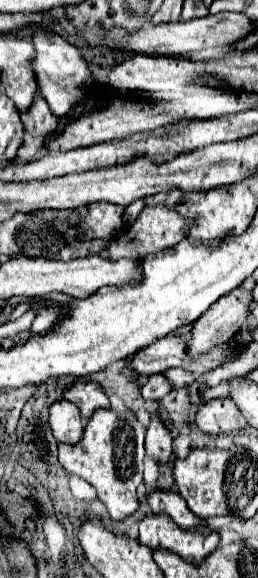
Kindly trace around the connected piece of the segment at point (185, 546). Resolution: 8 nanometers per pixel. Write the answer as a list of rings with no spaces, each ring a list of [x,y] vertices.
[[[147,514],[139,522],[139,542],[149,548],[167,548],[191,562],[201,562],[219,546],[219,532],[197,534],[197,530],[179,530],[167,514]]]

